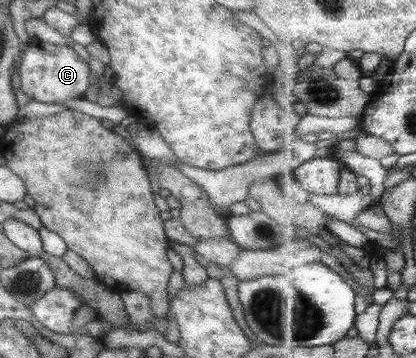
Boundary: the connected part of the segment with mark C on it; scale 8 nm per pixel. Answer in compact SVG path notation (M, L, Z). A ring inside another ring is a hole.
M41 44L28 45L20 53L16 71L20 75L22 91L28 99L61 104L84 96L84 92L89 88L91 69L73 46Z

